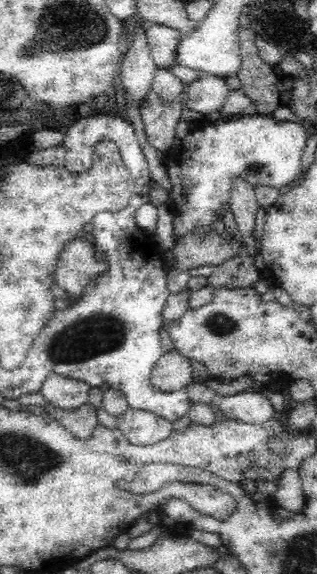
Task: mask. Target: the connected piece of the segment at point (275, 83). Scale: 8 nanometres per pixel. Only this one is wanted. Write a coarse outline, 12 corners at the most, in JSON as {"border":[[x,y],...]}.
{"border":[[240,26],[240,92],[258,116],[292,102],[296,78],[262,60]]}

